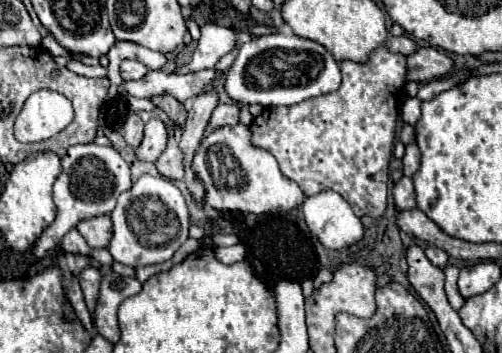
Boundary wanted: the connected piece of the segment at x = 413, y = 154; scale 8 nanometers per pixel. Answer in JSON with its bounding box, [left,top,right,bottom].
[403,142,421,178]

